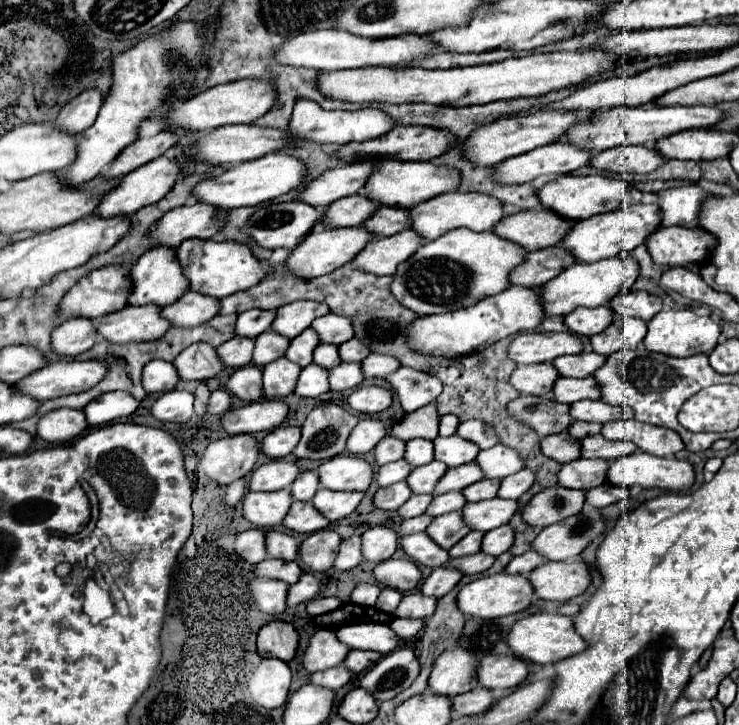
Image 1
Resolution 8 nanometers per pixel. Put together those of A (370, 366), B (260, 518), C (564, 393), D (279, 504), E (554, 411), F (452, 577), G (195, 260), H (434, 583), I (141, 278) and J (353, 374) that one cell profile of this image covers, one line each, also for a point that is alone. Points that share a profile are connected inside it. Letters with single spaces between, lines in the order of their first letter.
A
B D
C
E
F H
G
I
J

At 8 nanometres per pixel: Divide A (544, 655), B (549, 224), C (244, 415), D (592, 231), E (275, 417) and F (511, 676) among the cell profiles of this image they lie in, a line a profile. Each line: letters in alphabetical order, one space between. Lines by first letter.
A
B
C E
D
F

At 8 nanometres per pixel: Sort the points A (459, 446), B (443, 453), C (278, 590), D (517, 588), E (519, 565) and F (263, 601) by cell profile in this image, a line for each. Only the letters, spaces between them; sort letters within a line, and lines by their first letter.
A B
C F
D
E

